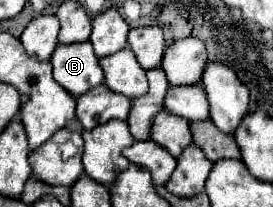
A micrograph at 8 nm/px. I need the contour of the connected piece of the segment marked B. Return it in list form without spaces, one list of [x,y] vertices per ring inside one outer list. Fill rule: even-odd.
[[[89,41],[71,45],[59,43],[57,49],[53,51],[51,65],[53,79],[75,97],[103,83],[103,69]]]

